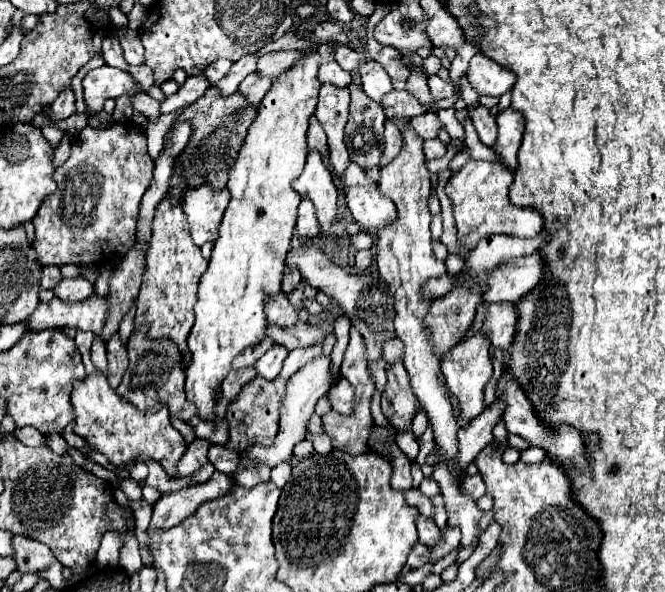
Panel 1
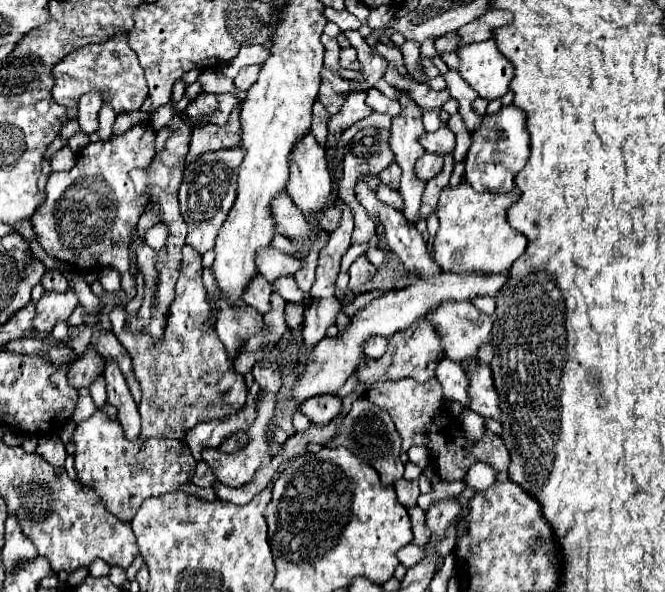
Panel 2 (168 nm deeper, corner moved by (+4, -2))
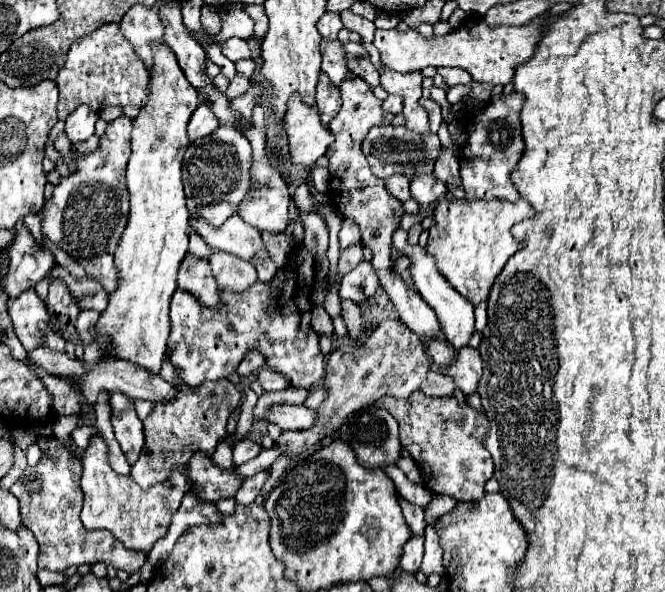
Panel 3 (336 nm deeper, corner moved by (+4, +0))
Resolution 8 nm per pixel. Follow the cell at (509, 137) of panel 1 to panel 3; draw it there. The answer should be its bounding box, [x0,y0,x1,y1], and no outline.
[461,92,525,202]

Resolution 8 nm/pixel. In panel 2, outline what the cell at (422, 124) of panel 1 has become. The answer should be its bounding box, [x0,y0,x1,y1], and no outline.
[421,126,455,154]

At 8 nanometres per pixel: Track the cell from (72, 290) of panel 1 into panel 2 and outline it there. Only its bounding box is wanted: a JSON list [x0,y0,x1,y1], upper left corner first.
[33,290,79,334]

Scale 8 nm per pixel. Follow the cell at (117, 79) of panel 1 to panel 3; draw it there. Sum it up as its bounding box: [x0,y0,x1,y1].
[65,104,99,142]

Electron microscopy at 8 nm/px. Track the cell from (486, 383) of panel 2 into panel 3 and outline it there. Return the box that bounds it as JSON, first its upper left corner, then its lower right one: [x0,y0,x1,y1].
[445,348,483,394]

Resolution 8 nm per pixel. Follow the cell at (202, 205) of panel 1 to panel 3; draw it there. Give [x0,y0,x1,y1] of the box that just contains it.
[183,126,251,228]

